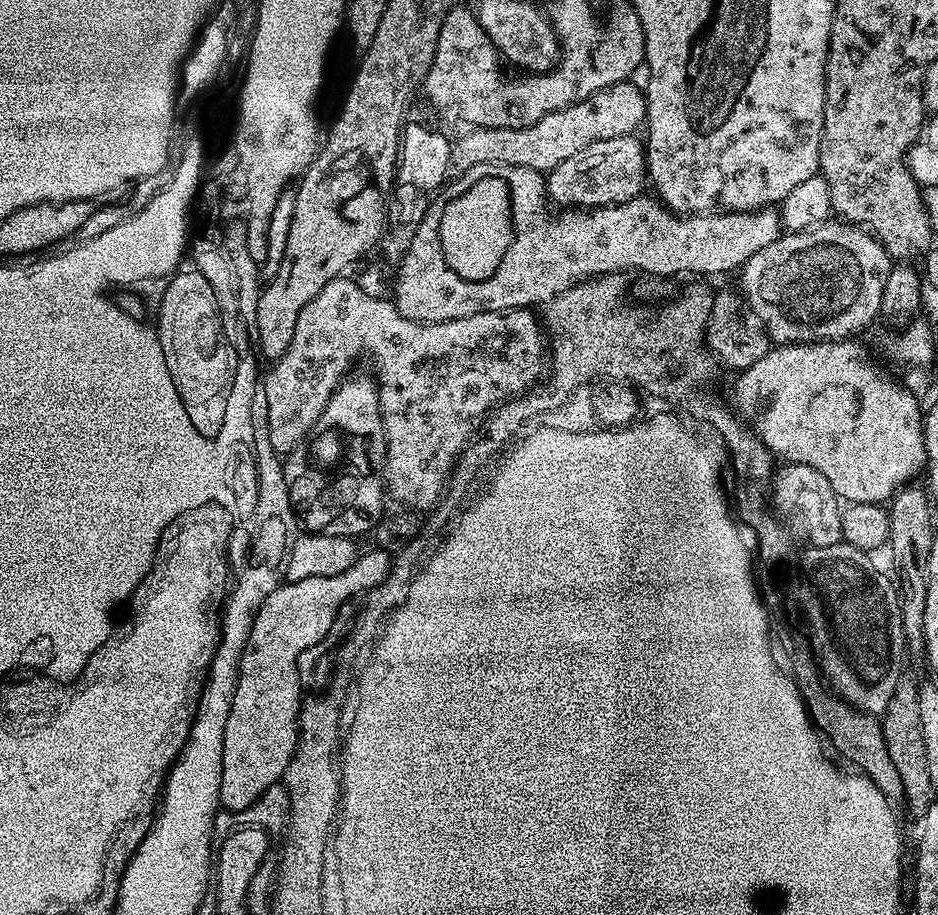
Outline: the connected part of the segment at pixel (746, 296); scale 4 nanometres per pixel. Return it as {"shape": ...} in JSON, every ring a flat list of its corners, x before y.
{"shape":[[829,218,802,232,782,234,770,242,770,246,758,250,758,254,750,257,739,269,739,291,747,311,760,319,757,320,759,327,764,329,773,345,847,340,860,334,856,332,880,316,882,293,891,268,891,256,873,233,839,218]]}

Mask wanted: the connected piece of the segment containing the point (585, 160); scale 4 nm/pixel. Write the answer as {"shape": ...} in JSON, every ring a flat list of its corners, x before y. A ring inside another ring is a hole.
{"shape":[[635,135,622,138,605,138,603,142,590,142,590,146,582,146,578,154,566,158,566,162,558,162,546,176,546,196,564,210,587,210,590,208,605,208,611,204,621,204,641,195,646,188,648,175,648,157,643,143,636,141]]}

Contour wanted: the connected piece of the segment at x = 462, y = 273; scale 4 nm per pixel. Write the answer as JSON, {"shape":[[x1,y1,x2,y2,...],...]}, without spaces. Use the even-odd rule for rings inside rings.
{"shape":[[485,167,479,180,467,184,459,198,446,202,440,227,442,254,450,270,454,270,454,274,458,274,463,280,478,282,484,276,494,278,504,267,504,254,510,251,508,244,516,241,515,234,508,232,510,210,506,192,510,190,510,180,500,174,490,174,490,169]]}

